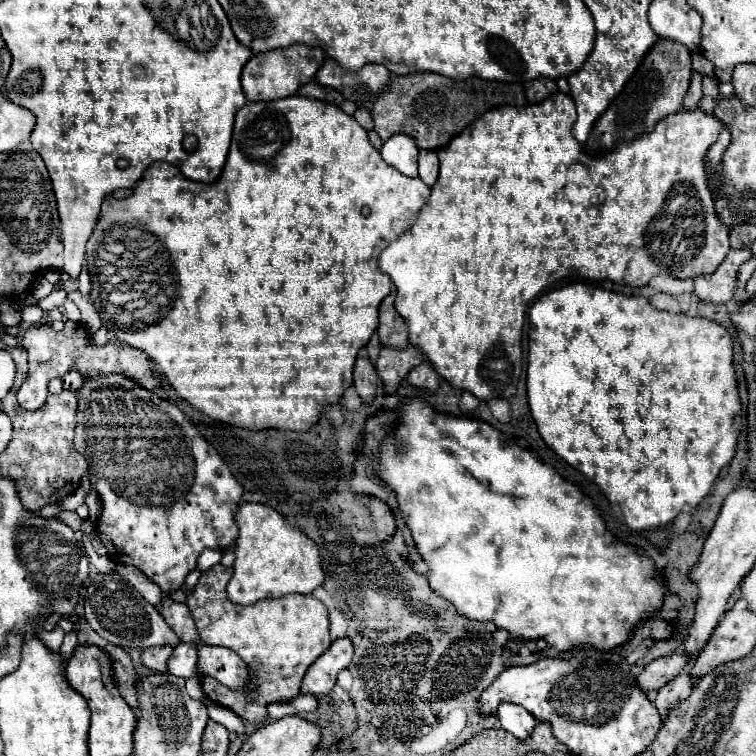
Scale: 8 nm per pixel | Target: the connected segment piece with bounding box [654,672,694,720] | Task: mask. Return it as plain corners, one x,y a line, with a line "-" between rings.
684,672
680,676
676,676
676,680
670,680
664,688
658,690
654,706
656,706
658,714
662,716
662,720
668,716
668,712
672,708
676,708
676,704
680,704
682,700
686,700
690,696
692,686
694,686
692,676
688,676
688,672

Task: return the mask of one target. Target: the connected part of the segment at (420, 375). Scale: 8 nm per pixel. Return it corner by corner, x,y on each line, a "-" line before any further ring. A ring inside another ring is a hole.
424,362
424,364
420,364
418,368
414,368
408,374
408,384
414,386
414,388
422,388
422,390
434,392
440,386
440,376
434,372
434,368
428,362

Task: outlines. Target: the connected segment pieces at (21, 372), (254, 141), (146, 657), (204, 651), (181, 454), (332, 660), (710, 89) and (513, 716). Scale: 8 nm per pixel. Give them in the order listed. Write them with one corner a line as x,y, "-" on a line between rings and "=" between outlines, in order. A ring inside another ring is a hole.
8,348
12,354
16,366
16,378
14,384
21,386
28,378
28,352
24,348
=
288,96
284,100
272,100
272,102
248,102
244,108
240,108
236,112
234,118
234,134
232,134
232,146
230,146
230,154
226,160
226,166
222,170
222,176
214,182
214,184
204,184
204,182
194,182
184,178
176,166
168,164
168,162
154,162
142,176
142,180
138,182
138,186
134,188
134,194
118,200
114,196
106,196
102,202
102,212
98,218
98,224
94,228
94,234
90,236
88,244
86,244
86,266
90,272
90,280
92,280
92,302
94,308
100,314
100,320
106,328
110,328
116,334
116,340
140,348
144,352
148,352
148,356
156,362
160,374
166,376
166,380
174,386
174,390
180,394
180,398
184,398
186,402
190,402
196,410
204,412
206,416
210,416
216,422
222,424
230,424
236,428
244,428
244,430
266,430
266,428
276,428
276,430
296,430
296,432
308,432
310,428
314,428
318,424
318,420
324,414
326,404
338,404
344,396
344,390
352,384
352,370
354,370
354,362
356,356
360,352
360,348
364,348
368,344
368,340
372,338
372,334
378,328
378,306
380,302
390,294
392,290
392,282
388,280
388,276
384,276
378,270
378,256
380,252
392,242
398,240
406,230
410,230
418,218
418,212
422,210
422,206
426,204
430,196
430,188
424,186
424,182
420,178
408,178
400,172
396,172
390,164
384,164
382,156
374,150
374,146
368,140
366,130
348,114
344,114
338,106
334,104
326,104
320,100
308,100
308,98
300,98
300,96
=
166,644
166,646
152,646
152,648
146,648
142,652
142,662
154,670
154,672
168,672
168,658
172,654
172,646
=
198,644
198,674
208,674
232,690
246,688
250,680
248,664
232,650
=
98,376
96,380
86,382
84,388
76,396
78,396
78,426
76,426
76,440
74,440
74,444
76,444
78,452
86,454
88,464
90,464
90,472
96,476
94,488
98,490
100,500
102,500
102,510
100,510
100,518
98,518
98,526
96,526
98,538
108,548
110,560
114,560
116,564
136,566
146,578
150,578
154,584
160,586
160,590
162,590
162,610
160,610
160,614
164,616
166,624
176,632
176,636
180,640
196,640
196,642
200,642
200,636
196,632
196,624
192,620
192,614
190,614
188,606
184,603
174,602
170,598
170,592
178,590
182,586
184,578
188,576
188,572
196,568
196,560
202,554
202,550
206,550
206,548
226,550
226,546
234,544
234,540
238,536
238,526
236,526
234,516
236,516
236,512
240,508
240,500
242,500
242,494
244,494
242,484
232,476
230,468
224,464
220,454
202,438
198,428
190,422
190,418
178,406
158,398
154,392
144,390
138,384
132,384
132,380
128,380
124,376
=
338,638
332,642
332,646
308,668
302,684
302,694
328,694
334,684
340,670
348,668
352,662
352,642
350,638
=
704,76
702,78
702,92
704,92
704,96
716,98
718,96
718,80
714,76
=
500,704
496,716
498,716
502,728
512,732
520,740
528,738
532,734
534,726
538,724
538,720
532,716
532,712
528,712
522,706
516,706
516,704

